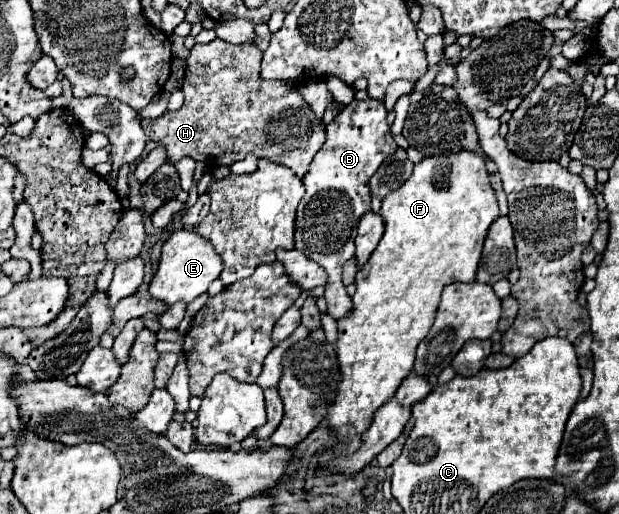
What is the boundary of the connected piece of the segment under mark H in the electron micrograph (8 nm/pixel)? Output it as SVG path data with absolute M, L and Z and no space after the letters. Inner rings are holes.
M213 39L205 45L195 43L187 59L187 69L183 77L183 107L177 111L167 111L163 117L155 119L149 133L153 141L159 141L167 147L169 161L177 161L187 155L195 161L203 161L207 167L231 167L235 161L245 159L247 153L253 153L261 159L289 167L297 177L303 177L307 173L315 153L325 141L325 127L317 121L315 131L315 113L301 99L297 89L289 89L281 81L263 81L259 77L259 63L261 51L255 47L255 43L233 45L221 39Z

